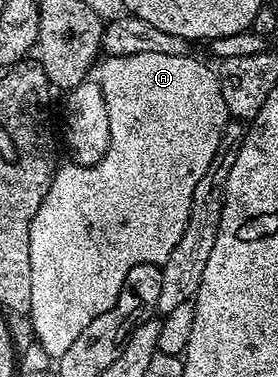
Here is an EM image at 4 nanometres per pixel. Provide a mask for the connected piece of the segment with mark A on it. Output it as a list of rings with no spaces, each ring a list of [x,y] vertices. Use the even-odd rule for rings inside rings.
[[[146,52],[124,57],[108,56],[102,62],[104,65],[101,84],[106,110],[109,113],[109,149],[105,153],[102,164],[117,164],[113,177],[109,179],[109,185],[111,185],[111,189],[122,187],[129,189],[131,201],[126,201],[127,209],[131,209],[131,203],[144,204],[147,207],[161,206],[175,209],[175,225],[171,225],[169,229],[167,229],[167,225],[163,225],[163,229],[155,229],[155,221],[143,221],[143,217],[139,217],[139,221],[127,221],[127,217],[119,217],[119,205],[121,204],[119,197],[103,197],[103,193],[95,193],[95,177],[83,177],[83,173],[75,173],[75,163],[60,164],[56,168],[55,178],[49,187],[49,195],[45,195],[41,207],[37,207],[37,215],[33,215],[33,223],[29,231],[29,263],[31,264],[31,286],[33,287],[29,320],[31,320],[32,327],[35,328],[34,340],[43,348],[44,354],[48,358],[58,359],[61,355],[65,355],[65,351],[69,351],[69,346],[76,341],[77,335],[81,335],[81,331],[85,331],[85,327],[89,327],[89,323],[93,323],[93,319],[97,319],[97,315],[105,315],[105,311],[109,311],[109,307],[113,307],[113,303],[117,303],[119,288],[121,283],[125,283],[125,275],[129,275],[129,267],[134,265],[162,266],[163,262],[169,259],[169,255],[173,255],[173,247],[177,247],[181,235],[185,235],[185,223],[189,219],[189,211],[193,203],[193,187],[197,187],[198,181],[209,171],[209,163],[213,163],[213,159],[217,155],[217,147],[221,143],[229,120],[225,99],[221,99],[218,72],[212,66],[210,69],[205,62],[198,61],[196,57],[195,55],[182,57],[181,55]]]

